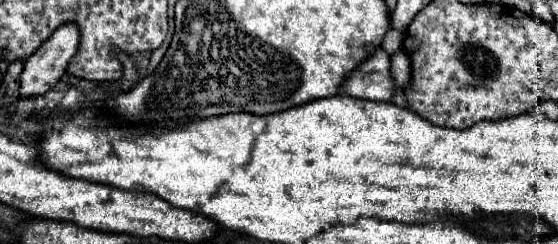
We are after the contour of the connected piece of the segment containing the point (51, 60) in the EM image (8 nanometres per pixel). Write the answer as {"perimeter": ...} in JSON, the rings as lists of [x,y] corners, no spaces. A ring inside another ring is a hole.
{"perimeter":[[[76,23],[60,25],[50,39],[46,39],[34,55],[30,55],[24,63],[24,71],[20,77],[20,95],[42,95],[52,85],[60,81],[68,63],[76,55],[80,45],[80,29]]]}

